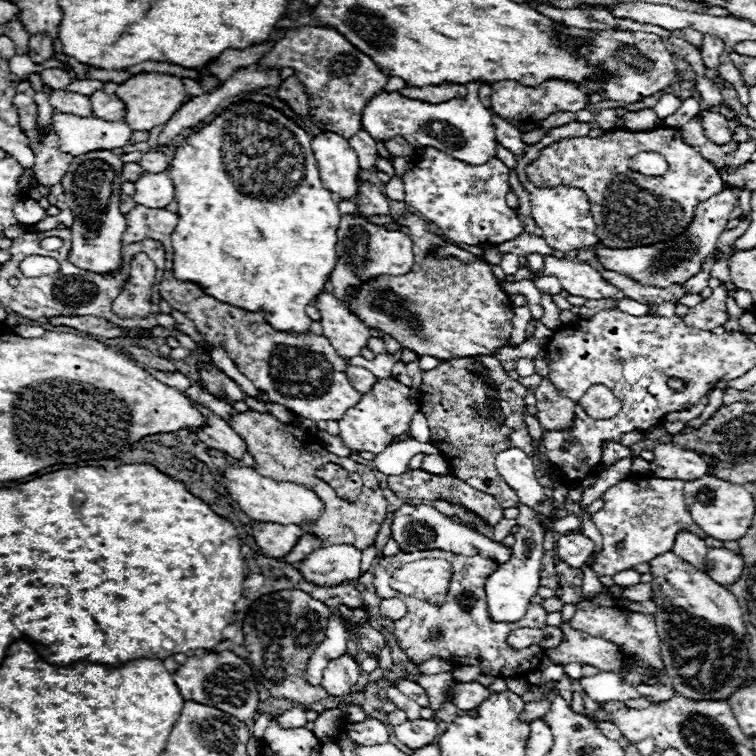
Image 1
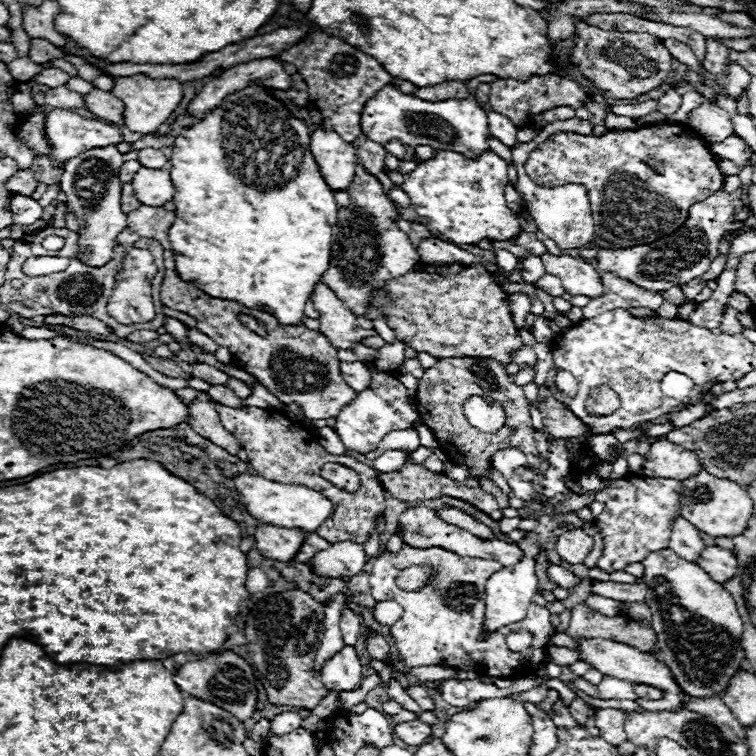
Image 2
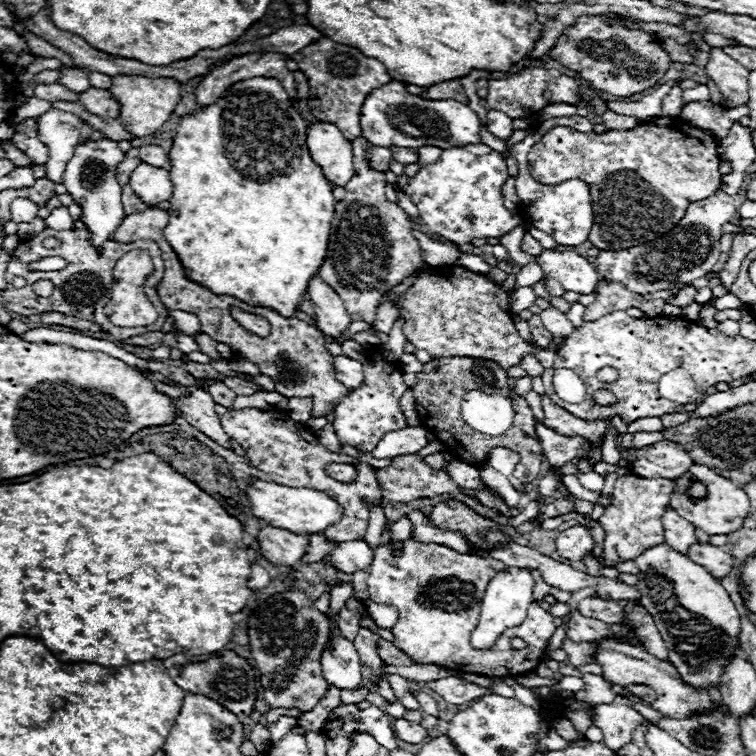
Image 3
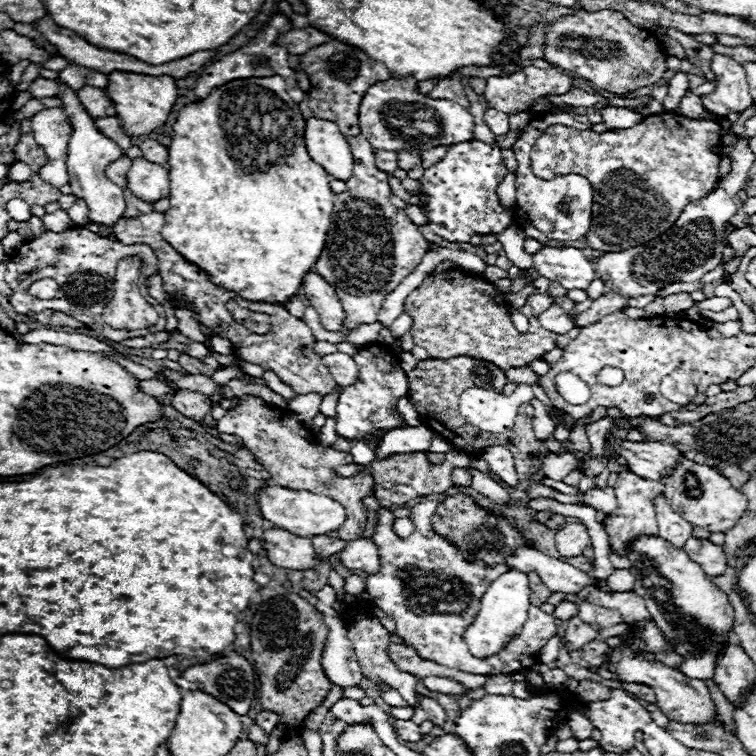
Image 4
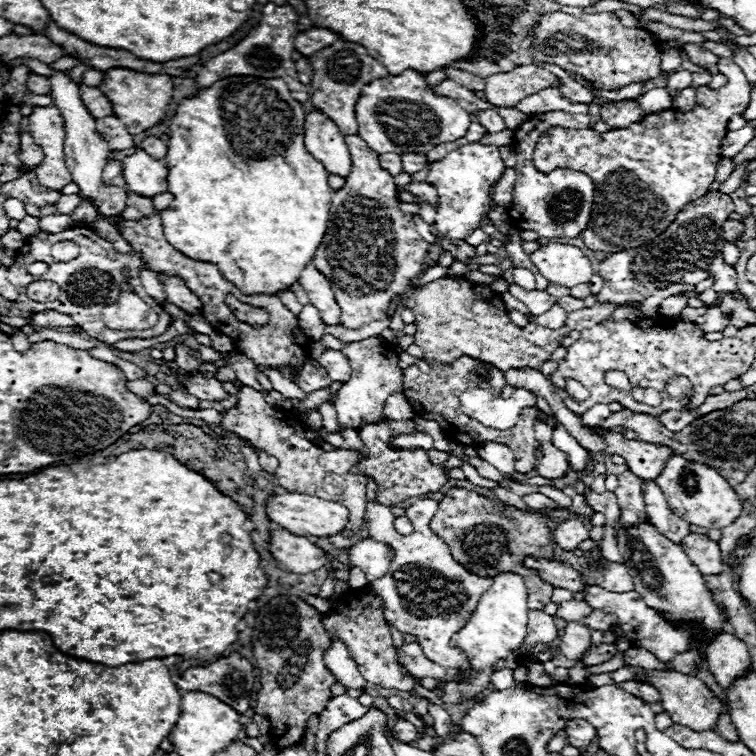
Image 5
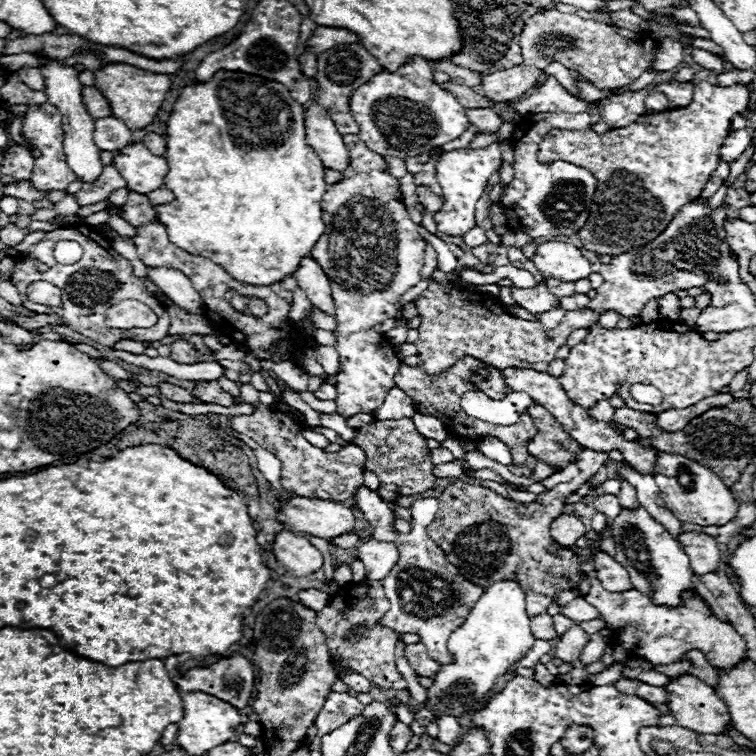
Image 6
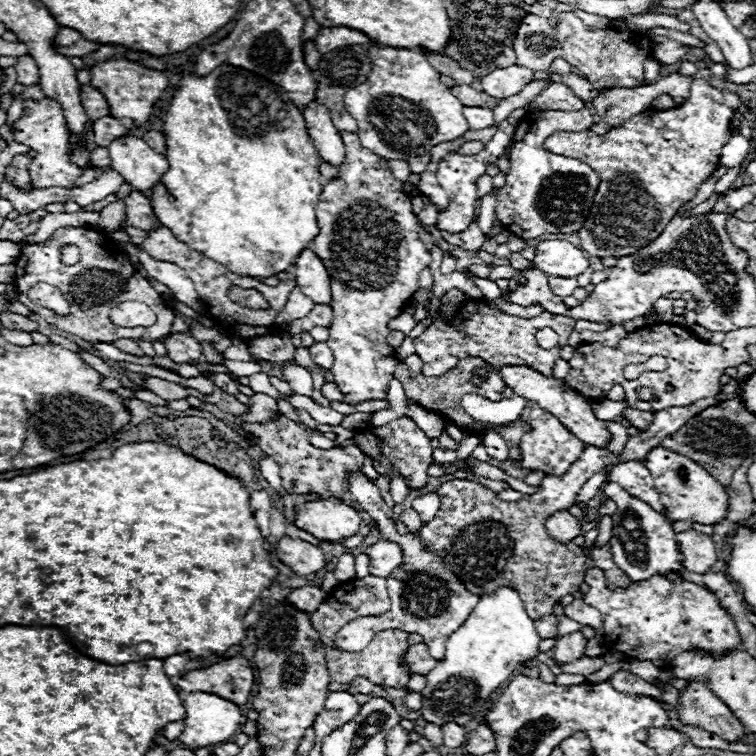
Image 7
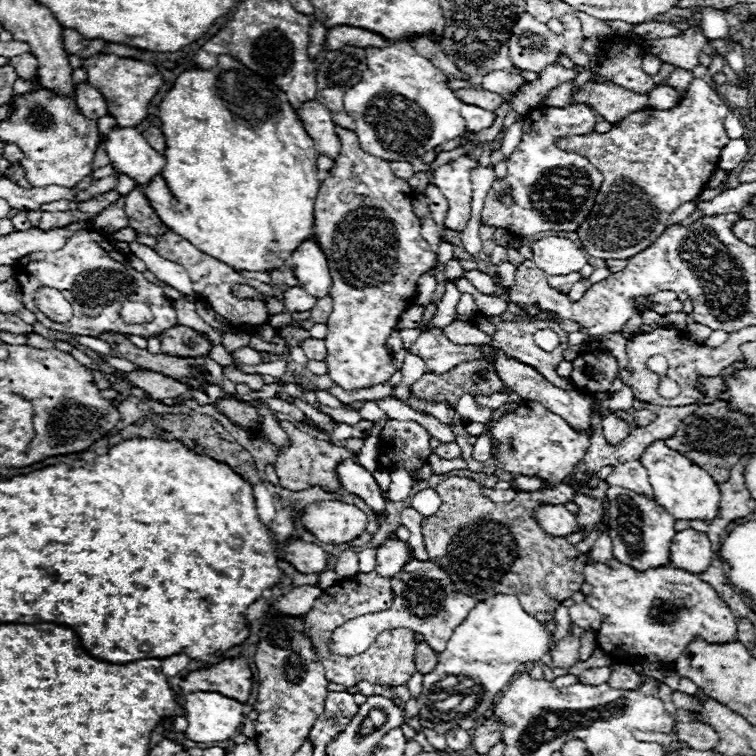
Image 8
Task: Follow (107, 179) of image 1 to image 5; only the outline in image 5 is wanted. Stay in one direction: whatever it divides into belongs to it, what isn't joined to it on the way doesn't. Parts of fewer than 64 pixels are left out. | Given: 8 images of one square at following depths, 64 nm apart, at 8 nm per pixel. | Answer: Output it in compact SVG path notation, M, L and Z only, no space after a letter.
M54 72L50 76L50 84L52 84L50 96L64 116L64 124L66 124L66 140L64 140L66 166L72 174L72 182L78 184L78 188L80 188L78 194L82 198L90 198L90 202L98 208L100 216L120 216L122 210L126 208L126 190L118 188L118 186L104 184L100 178L100 154L112 154L108 142L102 140L100 134L96 132L94 118L90 116L90 112L82 104L78 86L64 72Z

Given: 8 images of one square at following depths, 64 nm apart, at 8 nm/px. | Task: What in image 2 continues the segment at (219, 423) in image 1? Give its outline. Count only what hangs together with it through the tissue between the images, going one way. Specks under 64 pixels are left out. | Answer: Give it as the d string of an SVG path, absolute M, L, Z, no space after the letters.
M200 392L200 396L194 402L190 402L188 408L190 408L188 424L192 426L194 432L208 438L212 444L224 448L228 454L232 456L238 454L238 450L242 448L240 442L222 426L218 412L214 410L212 402L206 398L206 392Z

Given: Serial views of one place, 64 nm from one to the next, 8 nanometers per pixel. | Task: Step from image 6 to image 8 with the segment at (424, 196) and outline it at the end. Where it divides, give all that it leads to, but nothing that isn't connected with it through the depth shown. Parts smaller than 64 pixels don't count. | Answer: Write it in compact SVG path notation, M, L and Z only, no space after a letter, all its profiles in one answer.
M426 216L422 220L422 238L430 244L430 247L437 253L438 240L440 240L440 228L432 220L432 216Z

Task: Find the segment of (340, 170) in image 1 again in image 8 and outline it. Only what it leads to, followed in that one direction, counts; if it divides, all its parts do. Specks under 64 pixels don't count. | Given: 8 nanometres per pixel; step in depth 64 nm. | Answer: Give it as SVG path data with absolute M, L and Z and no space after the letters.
M310 100L306 104L300 104L296 112L308 136L312 136L316 152L322 156L328 156L330 160L336 160L336 156L340 156L340 140L336 136L336 126L330 118L328 108L324 108L316 100Z

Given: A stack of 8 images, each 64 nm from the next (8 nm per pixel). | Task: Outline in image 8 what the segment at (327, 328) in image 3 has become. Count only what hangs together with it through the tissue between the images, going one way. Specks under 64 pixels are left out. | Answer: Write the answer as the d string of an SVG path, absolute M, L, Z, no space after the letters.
M310 238L298 246L298 250L290 256L288 264L294 268L296 278L300 280L300 288L314 296L326 298L330 296L330 270L324 252L318 248L316 240Z

